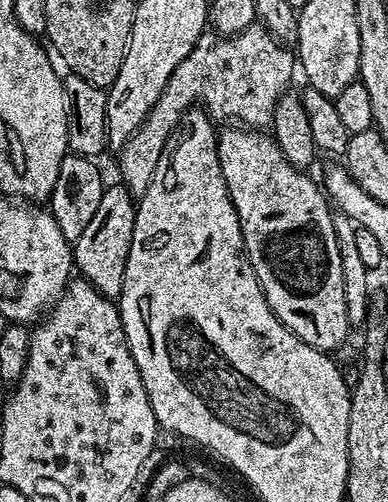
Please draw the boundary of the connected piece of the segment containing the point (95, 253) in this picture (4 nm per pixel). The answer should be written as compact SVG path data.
M108 185L101 196L96 214L73 244L73 266L84 279L92 282L109 299L118 300L125 284L125 260L129 260L129 244L133 244L133 220L136 195L126 186Z

